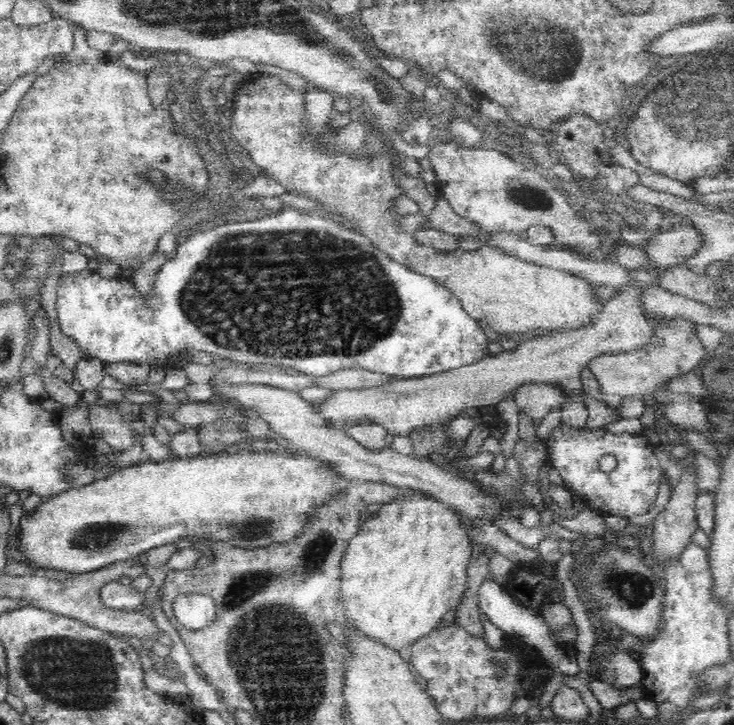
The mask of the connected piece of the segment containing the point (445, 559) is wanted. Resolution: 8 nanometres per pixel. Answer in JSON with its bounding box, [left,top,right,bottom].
[339,489,476,652]

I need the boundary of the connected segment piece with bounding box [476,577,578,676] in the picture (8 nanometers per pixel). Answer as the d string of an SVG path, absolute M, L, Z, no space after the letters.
M490 577L486 578L486 580L480 582L476 595L478 595L480 608L492 624L501 628L507 634L514 634L521 638L526 646L534 648L542 658L545 658L545 664L548 664L554 670L569 674L570 676L574 676L578 672L577 655L575 652L568 651L566 653L564 649L556 647L552 643L552 639L548 637L548 625L542 621L543 617L534 615L534 611L530 611L526 607L522 607L514 602L514 599L510 597L503 584L499 584Z

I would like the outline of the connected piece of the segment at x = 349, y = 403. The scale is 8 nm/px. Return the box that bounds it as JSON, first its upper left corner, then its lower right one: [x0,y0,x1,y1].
[311,219,705,437]

